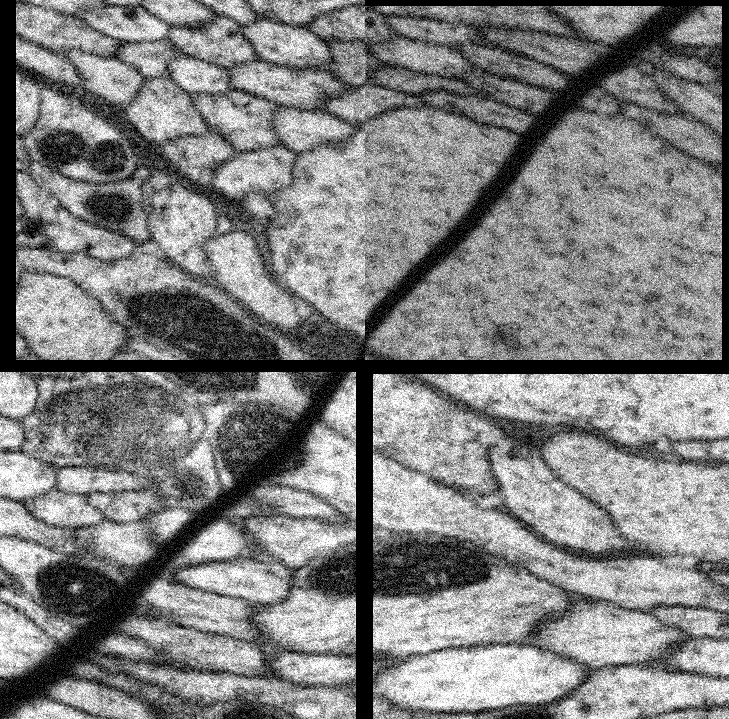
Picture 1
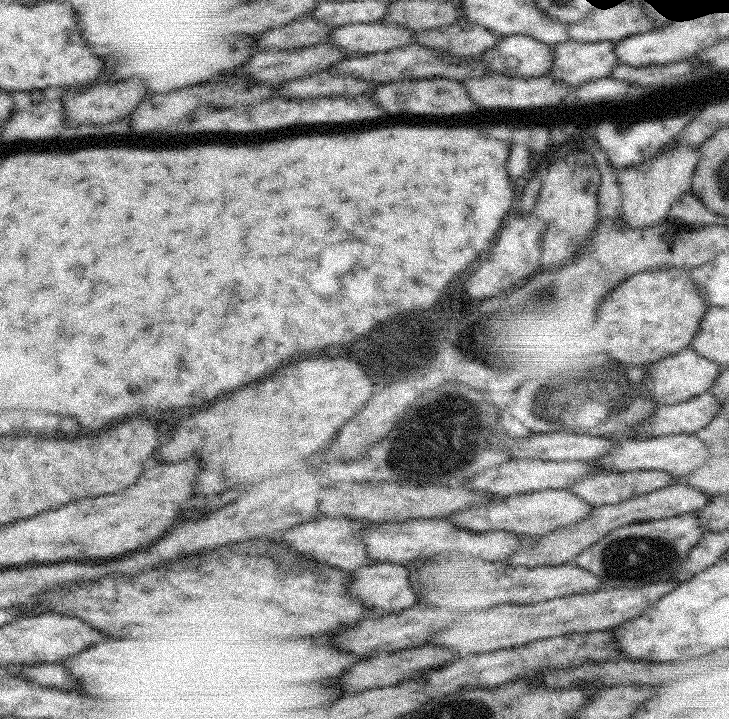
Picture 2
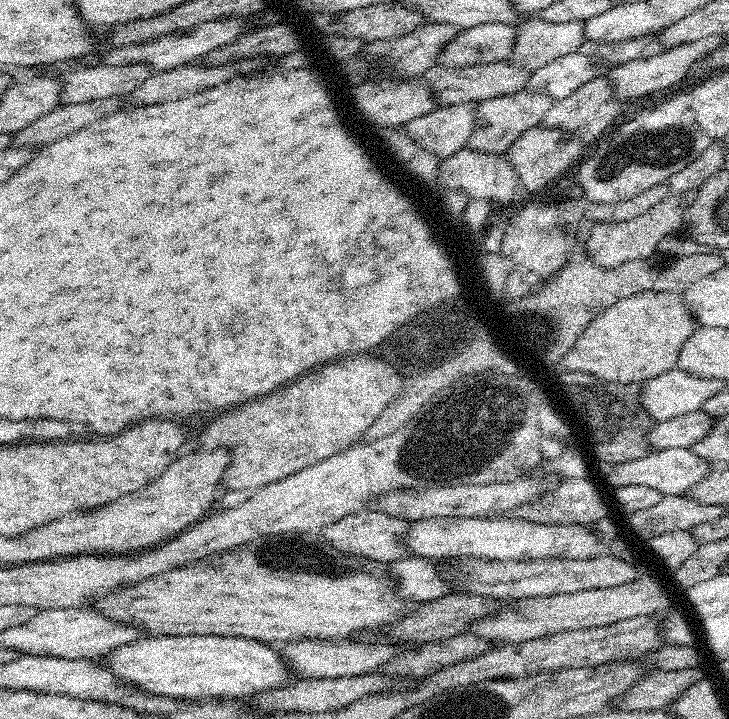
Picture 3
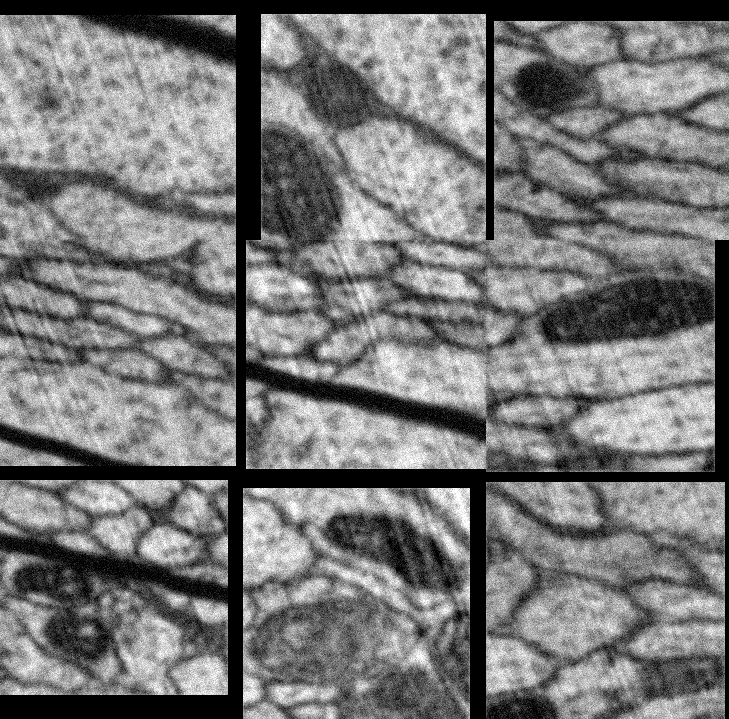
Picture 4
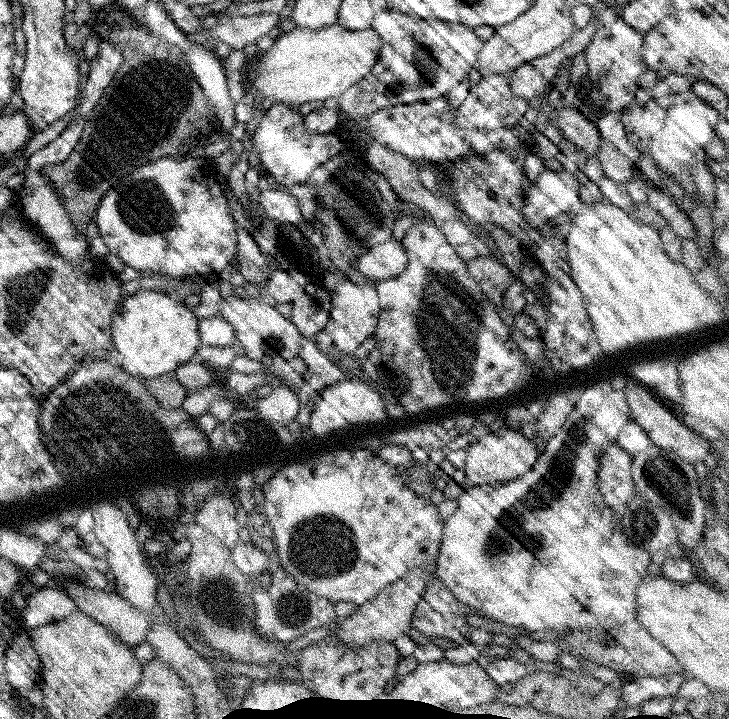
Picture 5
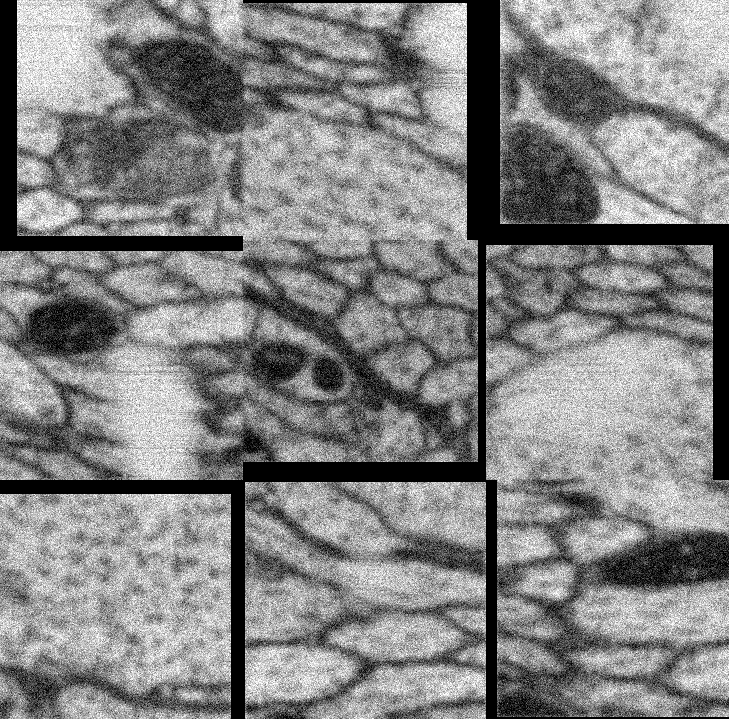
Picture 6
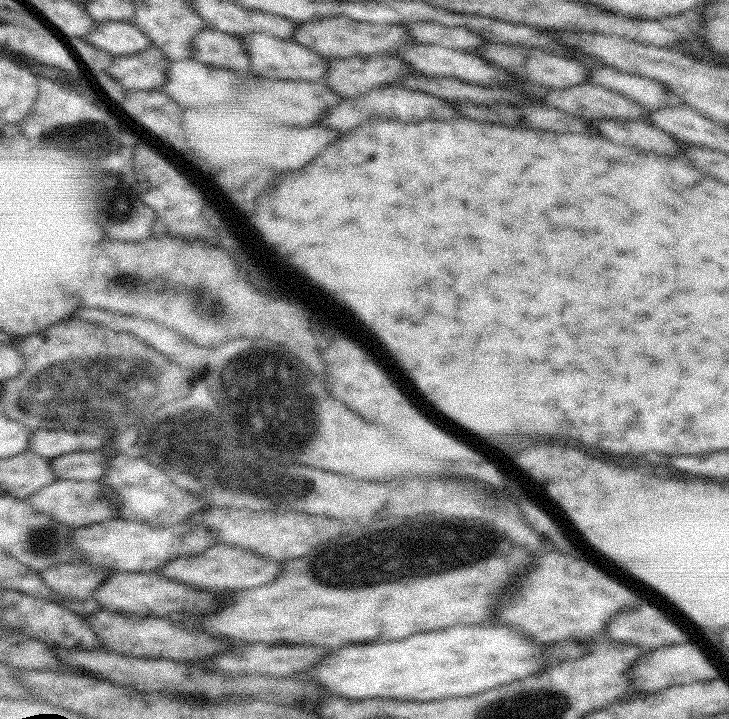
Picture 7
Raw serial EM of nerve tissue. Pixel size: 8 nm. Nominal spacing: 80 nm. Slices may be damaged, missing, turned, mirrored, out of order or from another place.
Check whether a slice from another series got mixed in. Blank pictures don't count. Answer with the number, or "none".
5

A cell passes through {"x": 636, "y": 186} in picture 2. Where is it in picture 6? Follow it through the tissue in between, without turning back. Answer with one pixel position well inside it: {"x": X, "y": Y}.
{"x": 322, "y": 455}

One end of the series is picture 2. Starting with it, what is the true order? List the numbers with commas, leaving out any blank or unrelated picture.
2, 3, 6, 1, 4, 7

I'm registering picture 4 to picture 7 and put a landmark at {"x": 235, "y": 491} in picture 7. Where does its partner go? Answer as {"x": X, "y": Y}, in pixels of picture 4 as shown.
{"x": 722, "y": 31}

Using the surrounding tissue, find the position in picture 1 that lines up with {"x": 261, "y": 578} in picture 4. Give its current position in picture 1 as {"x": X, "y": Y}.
{"x": 55, "y": 350}

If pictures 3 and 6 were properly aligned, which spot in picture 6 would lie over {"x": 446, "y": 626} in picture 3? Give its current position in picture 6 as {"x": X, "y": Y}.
{"x": 548, "y": 632}

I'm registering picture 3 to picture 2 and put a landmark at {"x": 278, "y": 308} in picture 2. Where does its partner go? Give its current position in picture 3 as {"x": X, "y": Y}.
{"x": 297, "y": 322}

